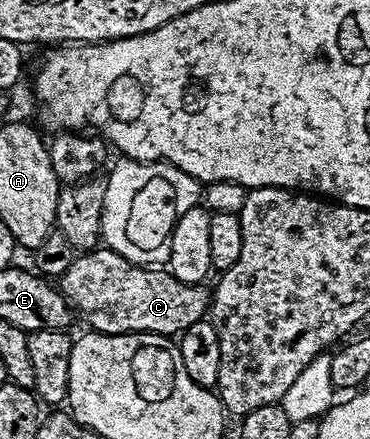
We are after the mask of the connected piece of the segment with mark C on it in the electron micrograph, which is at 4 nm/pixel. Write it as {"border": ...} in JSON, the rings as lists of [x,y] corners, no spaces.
{"border":[[[97,248],[81,253],[58,279],[58,289],[77,315],[89,322],[97,334],[162,334],[179,336],[190,324],[205,321],[212,305],[212,294],[204,284],[178,280],[167,269],[137,266],[118,252]]]}

